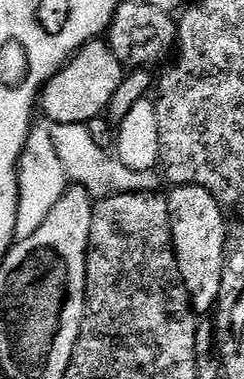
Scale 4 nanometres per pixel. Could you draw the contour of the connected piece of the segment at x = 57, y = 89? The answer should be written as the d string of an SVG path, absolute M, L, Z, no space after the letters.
M108 41L88 42L41 89L40 113L45 113L53 124L89 124L94 119L100 119L126 73L126 67L121 65L115 52L111 52Z

